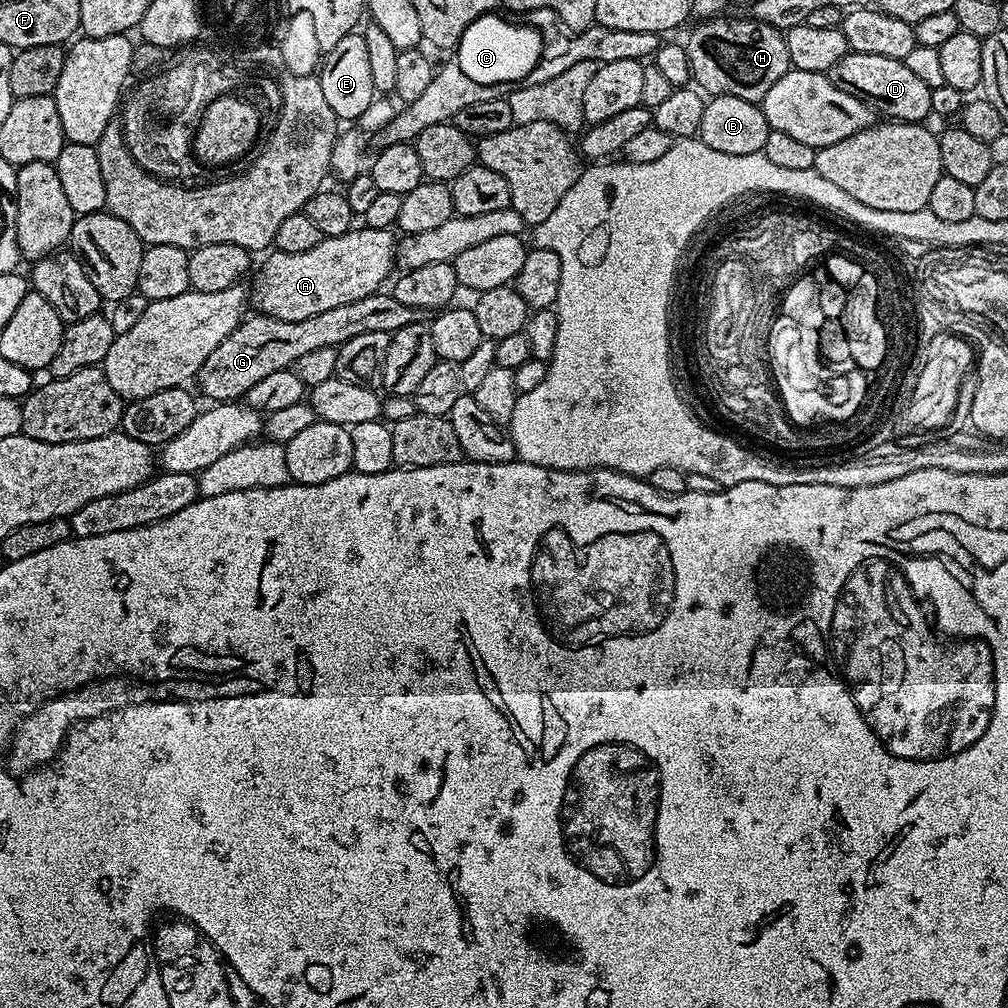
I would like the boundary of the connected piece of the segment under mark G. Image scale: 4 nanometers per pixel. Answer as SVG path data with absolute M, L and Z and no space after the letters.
M381 290L370 294L366 298L358 298L358 302L346 302L346 306L334 306L334 310L326 310L323 314L314 314L314 318L302 318L302 322L282 322L273 316L252 314L247 317L234 331L216 347L214 354L202 362L202 366L196 372L195 383L200 383L201 397L209 396L212 402L236 402L244 398L252 386L264 378L274 374L275 371L291 369L310 350L322 350L323 348L339 349L340 345L350 342L350 338L358 338L358 334L367 332L393 333L402 326L410 326L421 319L421 309L411 308L408 304L398 302L398 298L387 290Z

